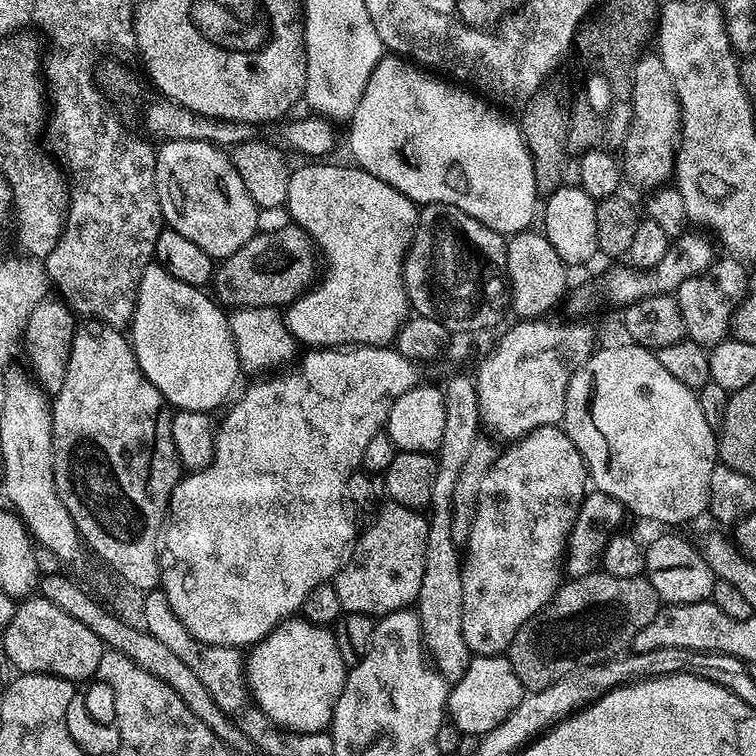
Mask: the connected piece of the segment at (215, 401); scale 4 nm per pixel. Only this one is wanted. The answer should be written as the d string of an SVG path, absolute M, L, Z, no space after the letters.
M153 262L146 266L136 295L130 339L142 374L150 378L152 385L164 395L173 409L185 408L191 412L211 413L212 408L218 407L224 399L227 401L237 391L236 379L242 375L242 369L228 325L229 319L229 313L204 288L178 282L178 278L166 274L166 270L162 270L158 263Z

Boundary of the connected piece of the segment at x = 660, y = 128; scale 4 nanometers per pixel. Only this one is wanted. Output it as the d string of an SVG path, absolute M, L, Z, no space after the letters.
M641 53L632 67L630 96L632 98L632 122L624 140L623 171L638 180L664 182L675 169L675 147L680 131L680 104L674 90L673 78L667 73L659 53Z

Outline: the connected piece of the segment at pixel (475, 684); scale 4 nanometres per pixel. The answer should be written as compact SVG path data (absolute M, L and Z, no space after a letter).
M473 655L466 672L451 685L446 716L465 737L479 738L494 730L498 722L506 722L524 695L526 690L518 674L514 674L514 666L510 666L507 655Z

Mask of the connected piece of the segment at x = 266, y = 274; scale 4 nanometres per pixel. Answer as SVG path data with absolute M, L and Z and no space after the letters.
M290 222L281 228L258 231L240 250L219 261L210 281L210 288L215 299L228 310L280 310L293 304L303 292L313 287L317 279L316 260L318 264L318 252L312 243L312 237L295 222Z

